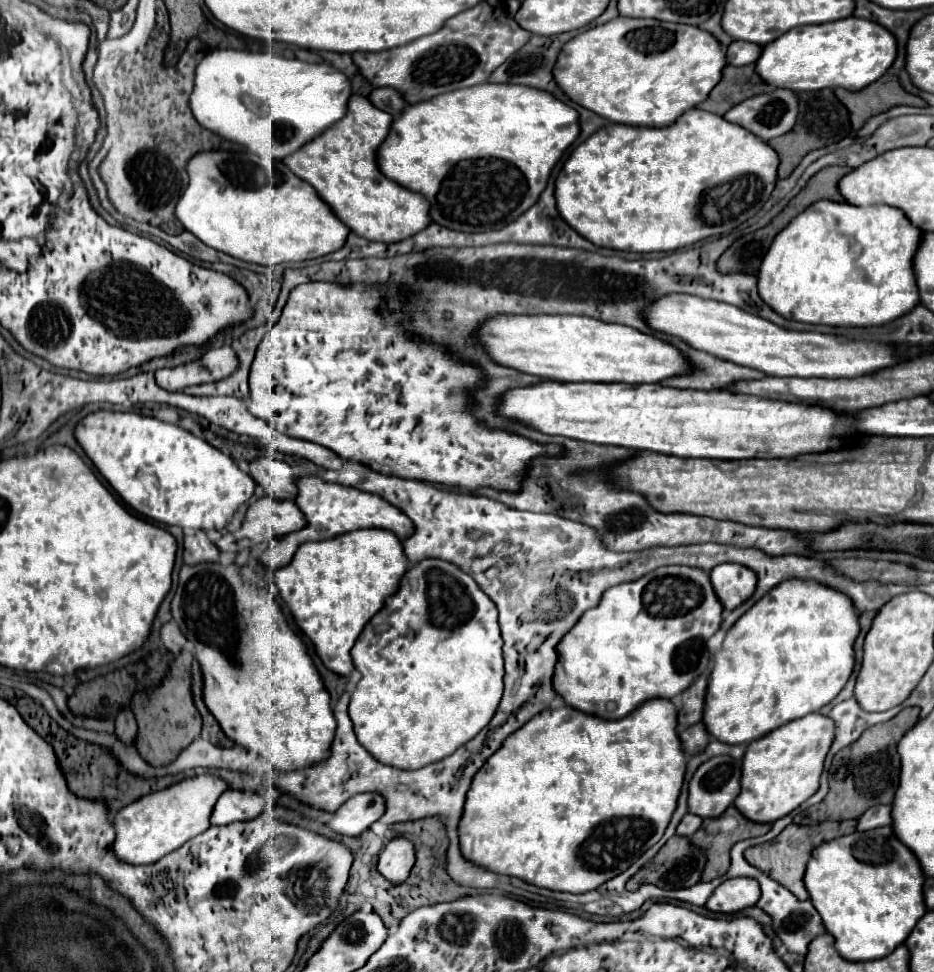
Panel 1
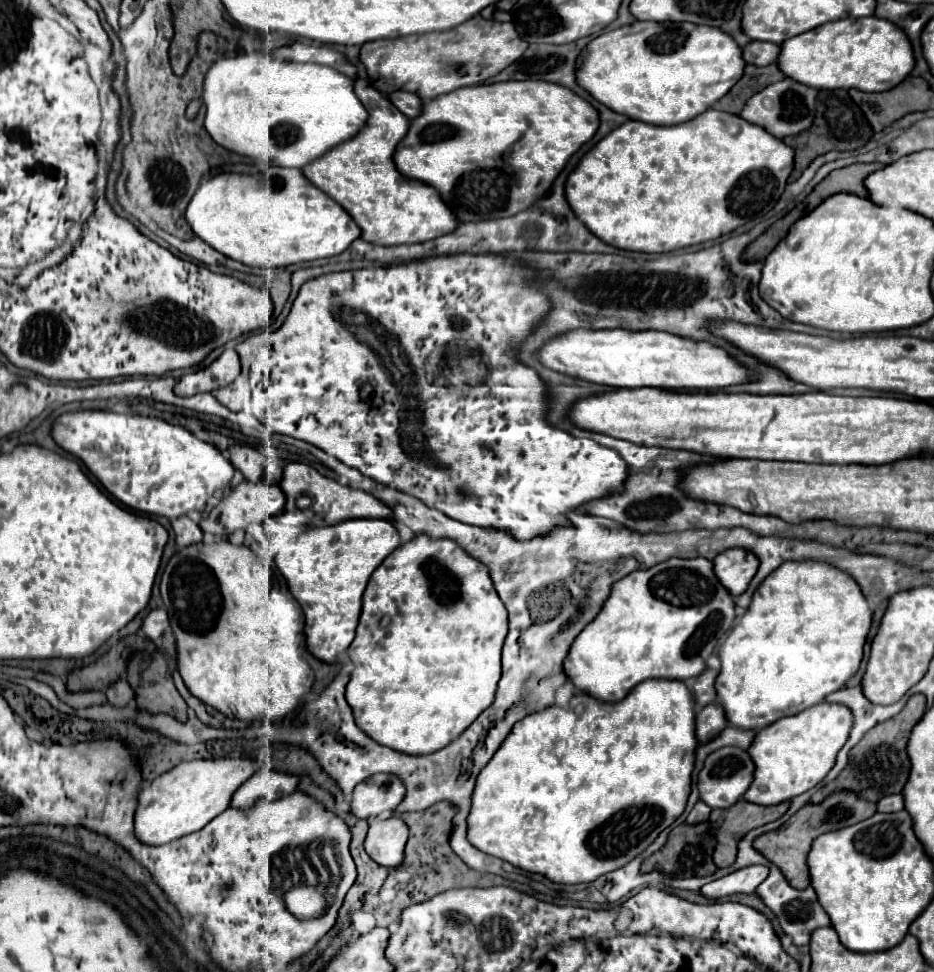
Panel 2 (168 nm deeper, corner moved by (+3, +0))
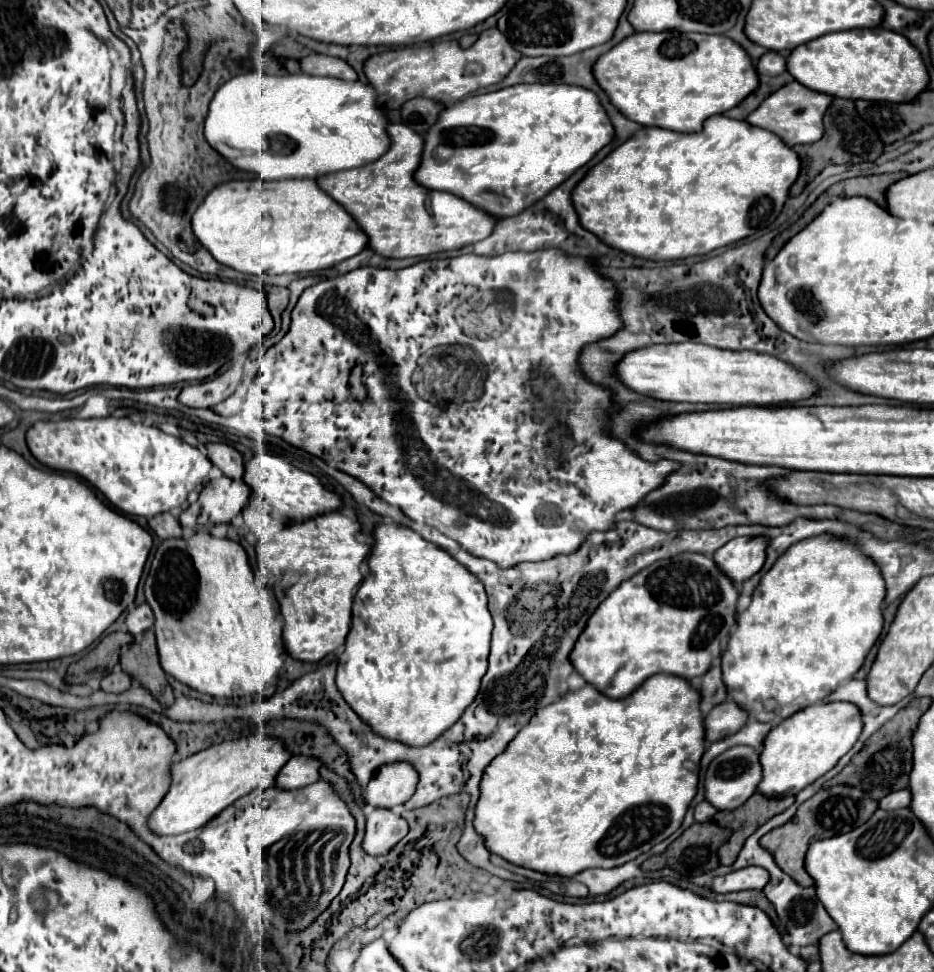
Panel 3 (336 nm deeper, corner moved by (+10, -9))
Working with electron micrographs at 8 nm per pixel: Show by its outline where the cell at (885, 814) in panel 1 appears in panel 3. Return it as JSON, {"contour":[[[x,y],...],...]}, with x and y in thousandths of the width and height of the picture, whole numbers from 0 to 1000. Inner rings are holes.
{"contour":[[[969,811],[969,813],[960,813],[956,817],[950,817],[941,825],[941,831],[945,831],[945,833],[958,833],[958,831],[969,831],[973,827],[975,827],[975,813]]]}

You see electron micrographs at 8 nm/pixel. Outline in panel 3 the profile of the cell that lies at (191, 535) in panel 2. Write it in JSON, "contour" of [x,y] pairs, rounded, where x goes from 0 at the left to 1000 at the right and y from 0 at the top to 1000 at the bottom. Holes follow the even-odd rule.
{"contour":[[[181,527],[164,531],[164,533],[160,535],[160,543],[162,543],[172,556],[177,556],[177,553],[194,553],[194,539],[192,539],[192,535],[190,535],[185,529],[181,529]]]}

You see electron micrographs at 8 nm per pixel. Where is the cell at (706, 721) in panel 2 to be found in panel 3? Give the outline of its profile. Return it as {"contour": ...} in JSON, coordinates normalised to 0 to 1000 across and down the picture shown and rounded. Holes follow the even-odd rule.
{"contour":[[[776,720],[768,724],[757,737],[755,737],[755,749],[757,749],[757,763],[768,763],[781,755],[787,755],[798,747],[800,743],[798,730],[793,730],[785,720]],[[776,751],[776,757],[774,757]]]}

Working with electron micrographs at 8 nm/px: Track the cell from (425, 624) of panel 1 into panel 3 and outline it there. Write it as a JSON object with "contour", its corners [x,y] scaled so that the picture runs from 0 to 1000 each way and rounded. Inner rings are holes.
{"contour":[[[412,535],[412,537],[401,541],[399,553],[401,553],[401,558],[399,558],[399,564],[397,564],[395,574],[393,574],[395,591],[389,595],[389,599],[380,611],[380,619],[378,619],[378,628],[376,628],[378,630],[376,648],[369,656],[369,669],[363,675],[359,702],[361,702],[361,708],[365,710],[369,722],[378,730],[382,730],[382,735],[391,743],[395,743],[395,747],[406,757],[427,761],[427,763],[438,765],[438,767],[455,767],[455,765],[464,763],[468,757],[472,757],[481,747],[485,747],[489,743],[489,739],[496,735],[496,730],[506,722],[506,718],[513,712],[515,698],[521,691],[521,675],[524,675],[524,663],[526,663],[526,650],[528,650],[528,638],[526,638],[526,632],[521,626],[521,611],[519,611],[519,605],[517,605],[513,595],[509,595],[498,582],[494,582],[476,566],[453,556],[438,541],[429,541],[425,537]]]}

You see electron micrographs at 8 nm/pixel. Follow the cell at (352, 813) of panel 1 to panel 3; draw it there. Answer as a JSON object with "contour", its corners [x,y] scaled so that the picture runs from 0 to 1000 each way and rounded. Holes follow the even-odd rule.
{"contour":[[[423,784],[412,786],[397,800],[391,825],[401,831],[421,831],[434,827],[446,811],[446,792],[440,784]]]}

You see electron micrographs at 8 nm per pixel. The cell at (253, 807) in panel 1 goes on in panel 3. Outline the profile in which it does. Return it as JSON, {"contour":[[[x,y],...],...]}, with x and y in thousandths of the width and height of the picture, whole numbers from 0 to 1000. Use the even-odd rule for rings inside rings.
{"contour":[[[314,778],[299,794],[297,798],[297,811],[303,813],[316,813],[329,807],[335,807],[342,802],[342,790],[344,784],[339,784],[337,780],[318,780]]]}

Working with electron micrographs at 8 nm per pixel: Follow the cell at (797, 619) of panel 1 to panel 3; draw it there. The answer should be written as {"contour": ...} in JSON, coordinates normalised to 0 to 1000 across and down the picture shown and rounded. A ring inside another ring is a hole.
{"contour":[[[879,549],[879,551],[870,551],[866,556],[858,556],[858,558],[849,560],[840,570],[836,570],[832,574],[828,584],[817,591],[813,603],[806,609],[806,617],[804,617],[802,626],[789,634],[789,648],[783,652],[778,671],[772,675],[774,700],[776,700],[783,720],[787,720],[793,728],[798,728],[802,733],[802,741],[813,741],[813,743],[823,743],[823,745],[834,745],[836,741],[845,739],[853,730],[881,722],[896,706],[911,700],[918,693],[918,689],[924,685],[930,669],[935,667],[935,663],[939,660],[939,656],[945,648],[945,628],[943,628],[945,617],[948,617],[948,595],[943,591],[943,584],[937,576],[926,572],[915,558],[909,558],[907,553],[892,551],[892,549]]]}

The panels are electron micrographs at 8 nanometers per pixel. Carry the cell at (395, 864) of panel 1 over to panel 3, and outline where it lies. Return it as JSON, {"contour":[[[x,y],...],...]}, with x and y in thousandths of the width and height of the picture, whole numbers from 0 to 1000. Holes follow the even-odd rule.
{"contour":[[[401,831],[393,840],[393,856],[389,872],[397,881],[414,879],[436,858],[436,846],[421,833]]]}

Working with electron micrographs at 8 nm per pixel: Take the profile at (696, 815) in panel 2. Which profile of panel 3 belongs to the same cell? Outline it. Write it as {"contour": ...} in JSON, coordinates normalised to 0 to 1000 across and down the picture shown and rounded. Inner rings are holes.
{"contour":[[[753,823],[751,827],[744,829],[744,844],[746,844],[746,846],[757,846],[757,844],[761,844],[761,842],[766,840],[766,835],[768,835],[768,833],[766,833],[757,823]]]}

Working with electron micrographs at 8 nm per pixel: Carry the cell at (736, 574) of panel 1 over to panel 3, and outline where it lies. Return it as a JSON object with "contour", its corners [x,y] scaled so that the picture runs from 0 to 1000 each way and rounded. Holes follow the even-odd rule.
{"contour":[[[819,551],[785,553],[763,570],[763,576],[787,601],[793,601],[815,586],[821,560],[823,553]]]}

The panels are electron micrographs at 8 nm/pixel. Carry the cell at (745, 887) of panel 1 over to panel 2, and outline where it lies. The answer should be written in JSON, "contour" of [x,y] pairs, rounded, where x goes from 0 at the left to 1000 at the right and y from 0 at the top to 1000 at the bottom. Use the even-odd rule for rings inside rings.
{"contour":[[[803,890],[797,894],[790,894],[777,902],[771,902],[762,908],[756,908],[749,919],[758,925],[771,925],[786,919],[799,919],[805,921],[809,913],[822,902],[822,894],[816,890]]]}

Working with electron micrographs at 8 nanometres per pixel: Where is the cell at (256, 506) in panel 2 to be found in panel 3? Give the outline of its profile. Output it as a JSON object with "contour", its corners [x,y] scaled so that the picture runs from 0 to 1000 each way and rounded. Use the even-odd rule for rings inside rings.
{"contour":[[[243,490],[228,492],[213,506],[211,516],[202,519],[192,531],[192,537],[202,543],[222,541],[224,537],[243,539],[264,521],[269,504],[260,494],[247,494]]]}

